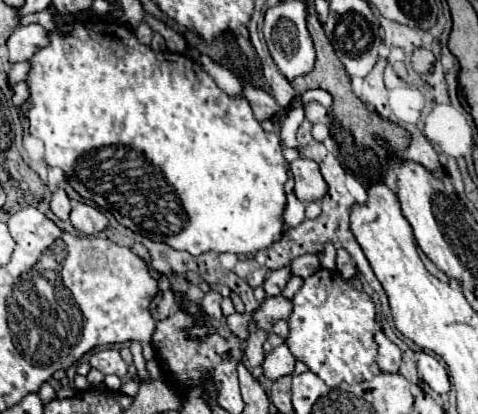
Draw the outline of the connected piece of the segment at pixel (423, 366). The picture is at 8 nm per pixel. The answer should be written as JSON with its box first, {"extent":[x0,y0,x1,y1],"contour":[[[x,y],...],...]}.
{"extent":[418,353,450,395],"contour":[[[418,353],[418,377],[430,385],[430,389],[434,389],[436,393],[444,395],[448,393],[450,389],[450,383],[448,383],[448,371],[446,367],[442,365],[442,361],[438,361],[434,355],[428,355],[428,353]]]}

